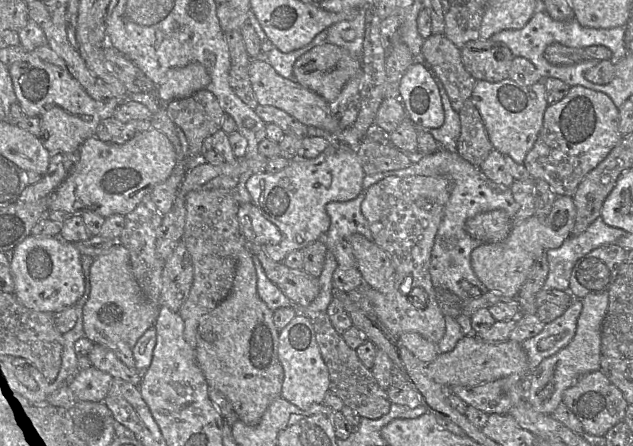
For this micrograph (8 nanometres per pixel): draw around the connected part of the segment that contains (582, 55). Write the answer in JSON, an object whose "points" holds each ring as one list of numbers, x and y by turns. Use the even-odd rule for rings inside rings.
{"points":[[552,43,546,47,544,57,553,65,568,66,592,59,599,61,610,60,612,52,604,46,573,48,560,43]]}

